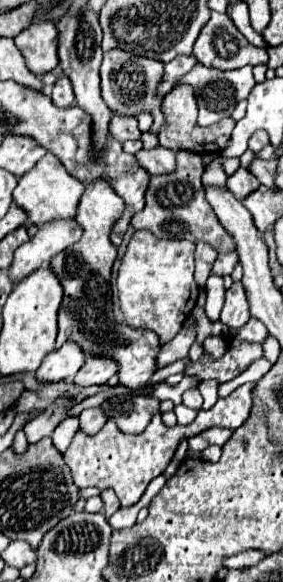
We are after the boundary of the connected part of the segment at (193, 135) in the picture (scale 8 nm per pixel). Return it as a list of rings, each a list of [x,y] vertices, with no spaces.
[[[177,84],[171,92],[167,92],[163,96],[163,106],[161,112],[167,120],[167,126],[163,128],[163,132],[159,134],[159,144],[163,148],[171,148],[171,150],[191,150],[197,154],[219,154],[219,150],[223,150],[231,138],[231,132],[235,128],[235,120],[233,118],[223,118],[221,122],[201,128],[197,124],[197,102],[195,102],[195,92],[191,90],[191,86],[187,84]]]

